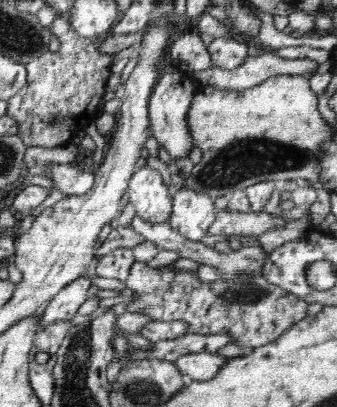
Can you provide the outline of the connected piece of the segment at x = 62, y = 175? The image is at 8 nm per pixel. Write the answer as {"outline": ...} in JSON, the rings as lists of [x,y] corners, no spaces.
{"outline":[[[54,163],[47,167],[47,177],[51,178],[53,186],[65,195],[83,195],[92,188],[95,181],[94,172],[84,171],[75,163]]]}

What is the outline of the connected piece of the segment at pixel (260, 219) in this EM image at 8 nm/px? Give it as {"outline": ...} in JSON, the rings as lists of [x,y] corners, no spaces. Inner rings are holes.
{"outline":[[[228,207],[217,212],[216,218],[204,235],[260,235],[267,230],[284,225],[284,218],[278,218],[275,214],[254,213],[252,211],[243,213],[230,211]]]}

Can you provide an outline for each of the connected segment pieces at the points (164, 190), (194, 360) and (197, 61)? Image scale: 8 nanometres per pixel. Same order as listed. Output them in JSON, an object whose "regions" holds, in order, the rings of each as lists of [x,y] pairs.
{"regions":[[[[148,165],[138,169],[130,177],[127,186],[129,201],[136,209],[136,214],[144,221],[151,223],[168,223],[172,212],[173,197],[169,195],[169,190],[162,175]]],[[[192,353],[185,354],[180,358],[175,360],[175,365],[177,369],[181,372],[182,378],[186,382],[186,384],[190,384],[192,381],[207,381],[210,380],[216,373],[217,370],[220,370],[220,367],[226,362],[227,359],[232,358],[224,358],[222,355],[216,353]]],[[[192,29],[181,34],[177,33],[173,37],[169,56],[174,61],[188,62],[191,66],[190,71],[214,68],[208,48],[203,44],[201,36]]]]}

